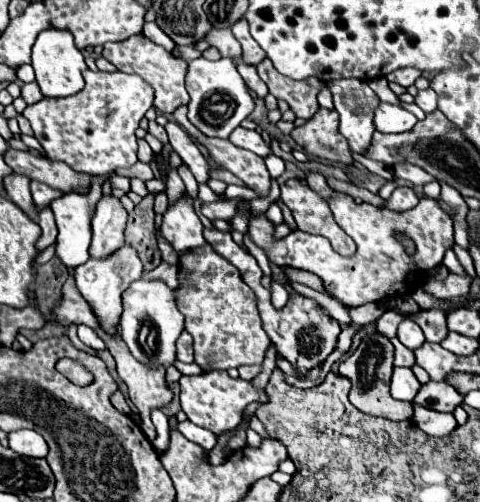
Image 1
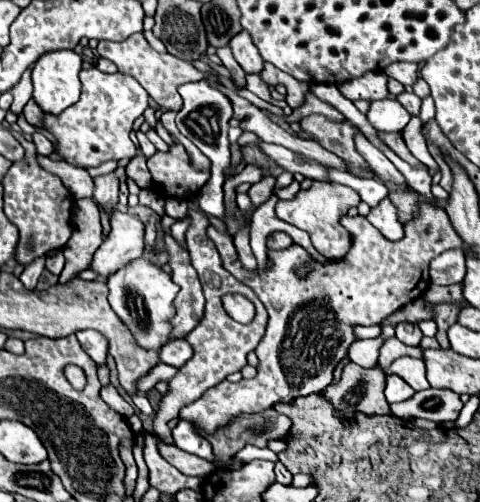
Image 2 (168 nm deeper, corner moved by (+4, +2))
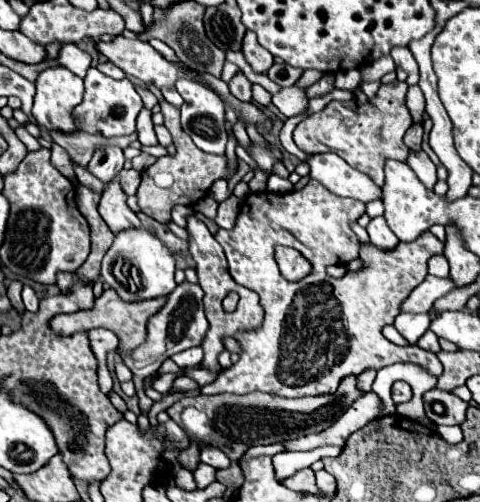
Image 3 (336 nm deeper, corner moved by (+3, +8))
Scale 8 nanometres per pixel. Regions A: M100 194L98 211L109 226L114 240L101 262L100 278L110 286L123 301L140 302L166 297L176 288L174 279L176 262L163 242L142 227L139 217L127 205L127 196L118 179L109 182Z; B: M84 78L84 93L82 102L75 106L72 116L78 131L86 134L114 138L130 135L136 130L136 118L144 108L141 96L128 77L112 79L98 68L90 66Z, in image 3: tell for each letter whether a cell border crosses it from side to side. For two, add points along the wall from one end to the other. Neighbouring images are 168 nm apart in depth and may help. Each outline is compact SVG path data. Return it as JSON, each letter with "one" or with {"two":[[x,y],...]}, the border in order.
{"A":{"two":[[141,227],[131,227],[118,231],[114,235]]},"B":"one"}

